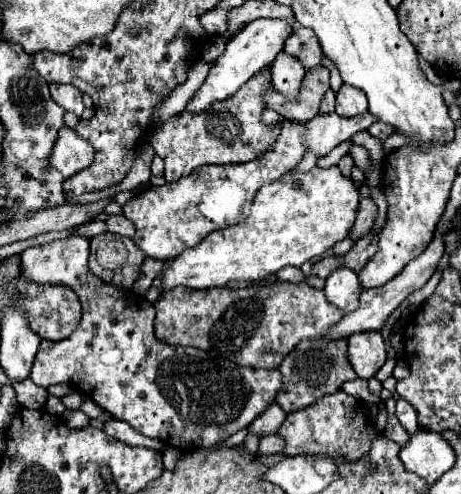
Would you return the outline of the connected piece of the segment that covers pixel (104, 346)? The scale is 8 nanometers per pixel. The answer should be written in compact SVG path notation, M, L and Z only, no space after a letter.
M69 236L55 240L51 244L27 248L21 254L21 272L25 278L37 284L61 284L77 292L83 318L77 330L57 342L41 340L39 352L31 368L31 380L37 386L49 388L51 384L71 382L77 390L93 398L107 414L115 420L131 424L135 430L149 438L159 438L161 442L173 448L211 448L227 436L247 428L259 414L263 414L277 398L283 382L281 372L273 370L255 370L241 368L223 358L211 358L205 350L191 346L169 346L161 344L153 334L155 308L143 296L117 288L113 284L101 282L87 266L89 262L89 240L85 236Z

